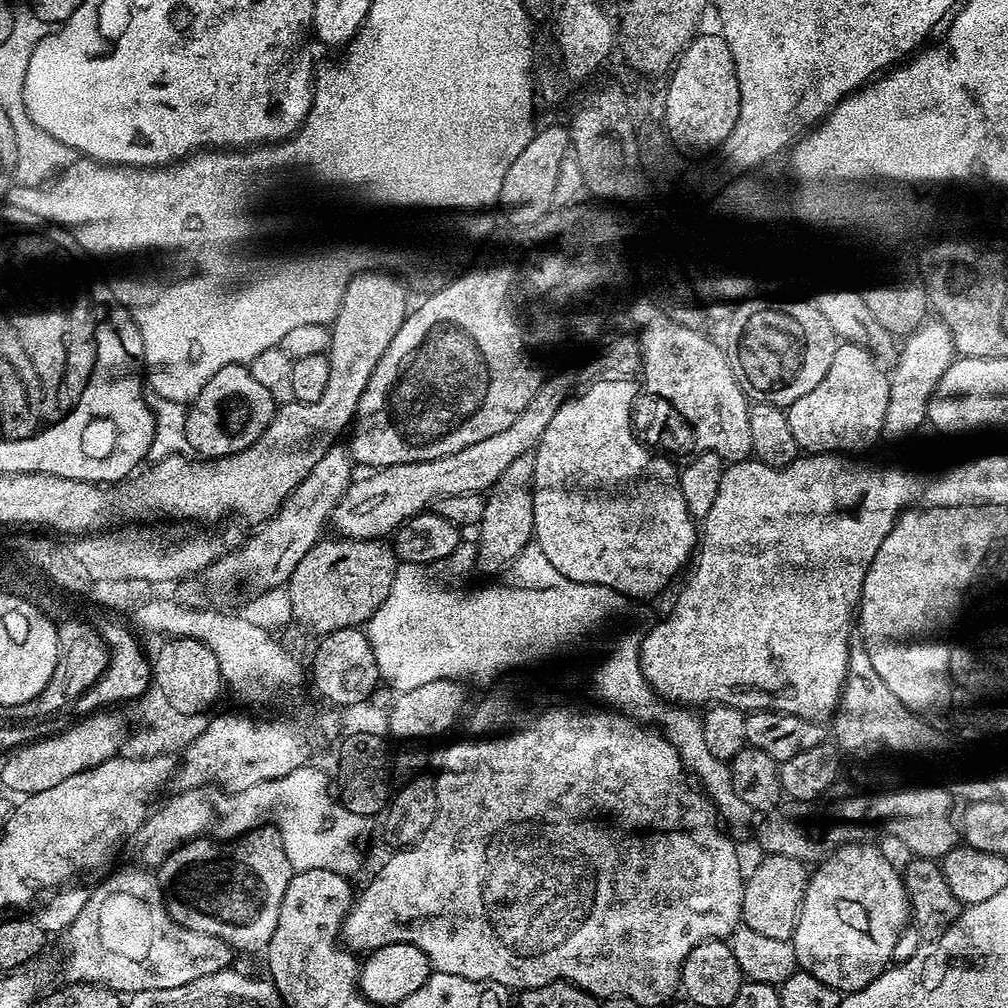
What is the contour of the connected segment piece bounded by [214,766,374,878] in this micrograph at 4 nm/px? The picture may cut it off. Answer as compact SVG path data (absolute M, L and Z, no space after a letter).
M312 767L290 770L282 778L258 782L258 786L246 786L246 790L231 793L228 805L221 812L219 809L215 817L215 835L227 842L254 828L271 826L280 835L282 850L295 871L330 870L339 876L355 877L364 860L359 844L374 832L373 821L362 814L350 814L350 810L342 807L330 787L329 773L327 776L322 769Z

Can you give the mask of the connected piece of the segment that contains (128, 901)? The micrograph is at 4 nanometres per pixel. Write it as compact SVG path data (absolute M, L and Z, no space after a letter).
M135 867L136 868L124 868L121 872L114 873L113 876L105 875L103 879L89 891L86 906L82 906L82 910L78 910L78 918L74 918L74 922L70 927L64 929L62 939L64 939L64 944L68 949L64 952L65 977L63 979L70 984L101 984L104 988L110 989L111 992L117 994L131 994L141 992L142 990L170 990L170 986L186 986L186 982L194 982L194 978L206 978L215 972L225 971L222 966L222 962L225 962L224 958L218 960L218 962L216 962L216 960L210 960L210 956L206 958L206 950L210 948L210 944L214 944L214 942L212 942L212 936L184 928L175 920L164 908L164 901L160 894L159 879L157 879L151 871L145 870L143 867Z

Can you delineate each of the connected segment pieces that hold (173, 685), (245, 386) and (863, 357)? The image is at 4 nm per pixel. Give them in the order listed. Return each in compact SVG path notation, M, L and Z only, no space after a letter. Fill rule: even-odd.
M169 639L157 650L151 661L154 682L166 694L167 701L181 714L207 713L211 704L222 692L222 681L218 670L218 658L210 654L206 646L197 640Z
M245 365L222 366L222 370L218 370L218 374L211 376L206 386L202 386L202 390L187 405L188 417L184 420L184 440L196 451L193 453L200 458L238 454L238 450L246 450L246 446L253 444L263 434L266 426L276 415L277 407L274 398L270 398L266 389L255 381Z
M844 342L837 347L826 378L786 410L800 449L808 454L856 454L852 452L860 452L881 439L892 381L876 363L877 357L863 343Z

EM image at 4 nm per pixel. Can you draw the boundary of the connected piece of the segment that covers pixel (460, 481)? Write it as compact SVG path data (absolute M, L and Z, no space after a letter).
M553 371L542 386L534 390L534 398L526 402L526 410L522 410L506 430L498 430L498 434L490 434L490 438L482 438L482 442L474 442L474 446L466 446L466 450L442 458L386 466L369 471L369 476L361 480L360 477L353 479L332 511L331 526L340 531L337 533L341 537L350 540L384 538L395 533L405 520L435 505L437 500L458 494L487 493L515 456L525 455L540 443L546 426L550 426L550 418L554 418L554 414L558 414L560 407L573 395L575 384L574 377Z

